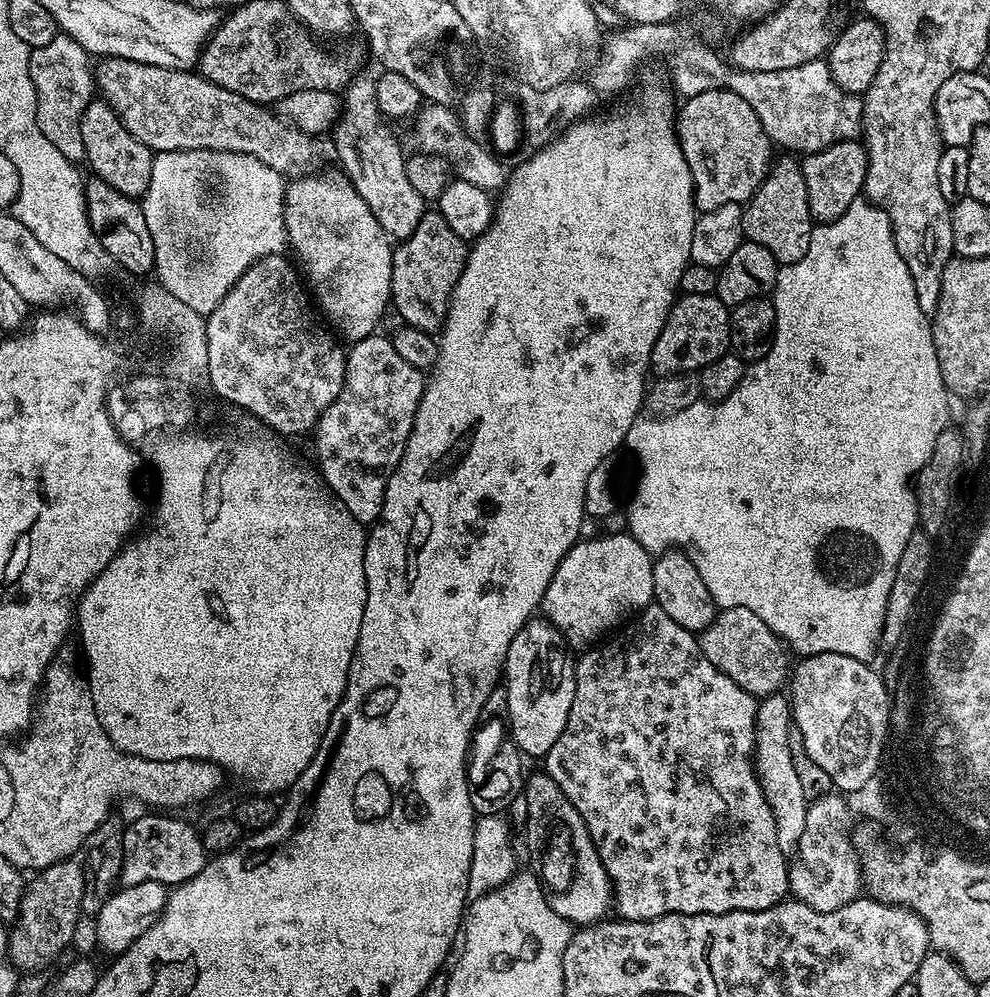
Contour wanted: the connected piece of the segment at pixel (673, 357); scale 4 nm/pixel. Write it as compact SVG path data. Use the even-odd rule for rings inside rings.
M714 294L681 295L668 311L662 334L658 334L658 342L654 342L651 371L657 377L663 378L678 375L680 372L699 373L701 369L710 366L719 356L729 351L729 315L729 305L724 304Z

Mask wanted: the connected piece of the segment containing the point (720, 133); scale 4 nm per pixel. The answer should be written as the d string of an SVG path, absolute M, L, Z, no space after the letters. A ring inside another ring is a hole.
M728 88L706 90L679 105L674 123L686 166L690 166L697 213L718 210L723 204L747 204L774 164L774 145L762 130L758 114L750 110L750 102Z

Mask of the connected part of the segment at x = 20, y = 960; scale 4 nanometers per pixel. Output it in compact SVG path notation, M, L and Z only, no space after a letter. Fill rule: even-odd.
M79 859L59 860L57 864L39 869L33 876L36 877L25 887L24 896L20 900L20 914L11 925L6 955L13 968L25 973L48 969L47 967L71 946L72 939L76 936L76 927L79 926L80 920L82 921L84 866Z

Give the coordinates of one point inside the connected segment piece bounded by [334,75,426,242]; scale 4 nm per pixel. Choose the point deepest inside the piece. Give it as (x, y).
(373, 162)

